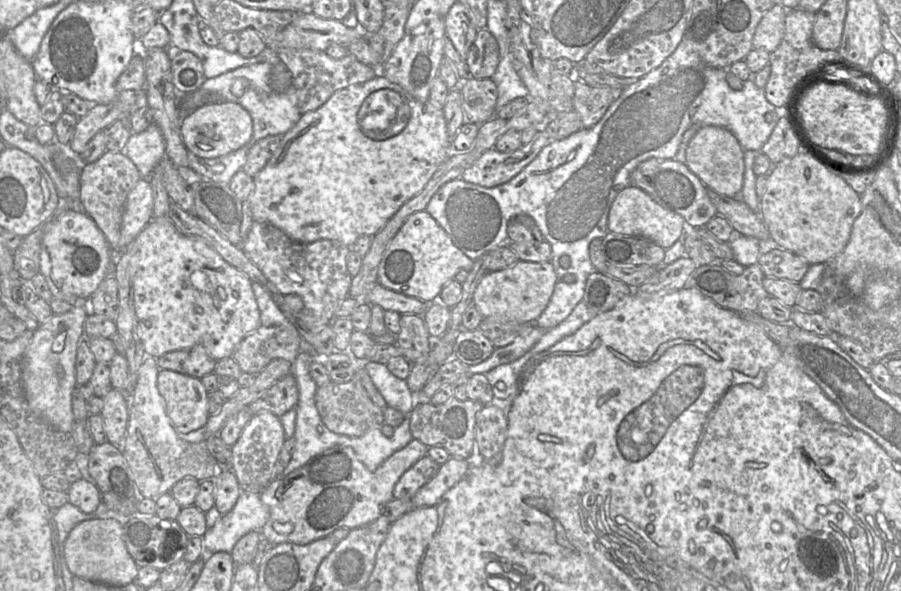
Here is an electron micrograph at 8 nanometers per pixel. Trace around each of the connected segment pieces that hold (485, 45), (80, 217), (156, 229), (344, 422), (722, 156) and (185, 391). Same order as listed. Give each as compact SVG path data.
M479 29L466 60L469 75L476 79L491 78L500 61L498 42L487 29Z
M82 209L68 210L51 224L49 223L43 223L48 226L41 241L40 273L45 277L54 298L87 301L106 277L113 251L94 220Z
M168 217L153 218L135 238L135 254L131 257L131 279L133 285L133 303L138 320L138 334L148 357L155 359L172 351L190 349L196 344L202 345L208 355L215 361L232 357L241 341L261 326L260 311L252 289L249 277L234 266L226 262L214 248L202 239L188 237L175 227Z
M358 373L346 383L330 381L317 388L315 402L322 422L336 434L361 437L371 429L381 429L384 425L383 409L373 403L366 392Z
M702 126L688 143L685 164L707 188L724 196L738 197L744 180L744 151L737 138L726 128Z
M160 369L157 388L178 434L195 435L202 430L209 413L207 391L200 379Z

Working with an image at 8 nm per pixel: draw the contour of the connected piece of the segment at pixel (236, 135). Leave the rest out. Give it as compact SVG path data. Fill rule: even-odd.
M218 101L206 104L188 115L181 123L185 147L198 157L209 159L229 154L246 145L253 133L253 122L248 111L232 102Z

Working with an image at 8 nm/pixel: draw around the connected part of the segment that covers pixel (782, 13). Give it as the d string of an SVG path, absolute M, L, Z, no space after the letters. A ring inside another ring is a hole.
M774 4L760 20L752 40L754 49L773 52L780 44L785 33L787 9Z

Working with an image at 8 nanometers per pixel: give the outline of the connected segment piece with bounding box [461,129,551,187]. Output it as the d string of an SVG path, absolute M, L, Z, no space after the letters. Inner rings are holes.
M544 129L529 145L513 152L500 152L495 147L485 151L470 167L465 169L461 178L483 187L495 187L510 181L530 164L551 139Z

